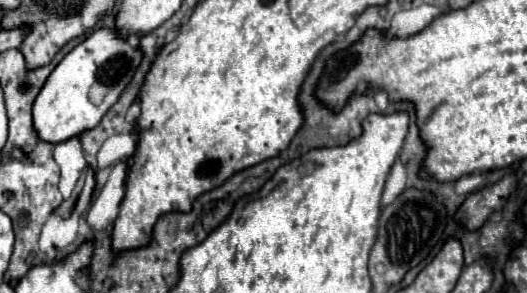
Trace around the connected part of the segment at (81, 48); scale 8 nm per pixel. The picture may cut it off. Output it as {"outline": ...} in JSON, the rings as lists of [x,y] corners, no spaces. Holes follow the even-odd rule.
{"outline":[[[101,27],[85,37],[75,49],[71,49],[63,61],[53,69],[49,79],[45,81],[41,93],[33,105],[33,121],[39,133],[39,139],[49,143],[61,143],[83,131],[97,125],[107,109],[115,105],[123,93],[123,89],[131,83],[133,73],[141,65],[143,51],[139,49],[137,41],[125,39],[115,27]],[[95,83],[107,87],[103,101],[97,105],[91,101],[89,91]]]}

